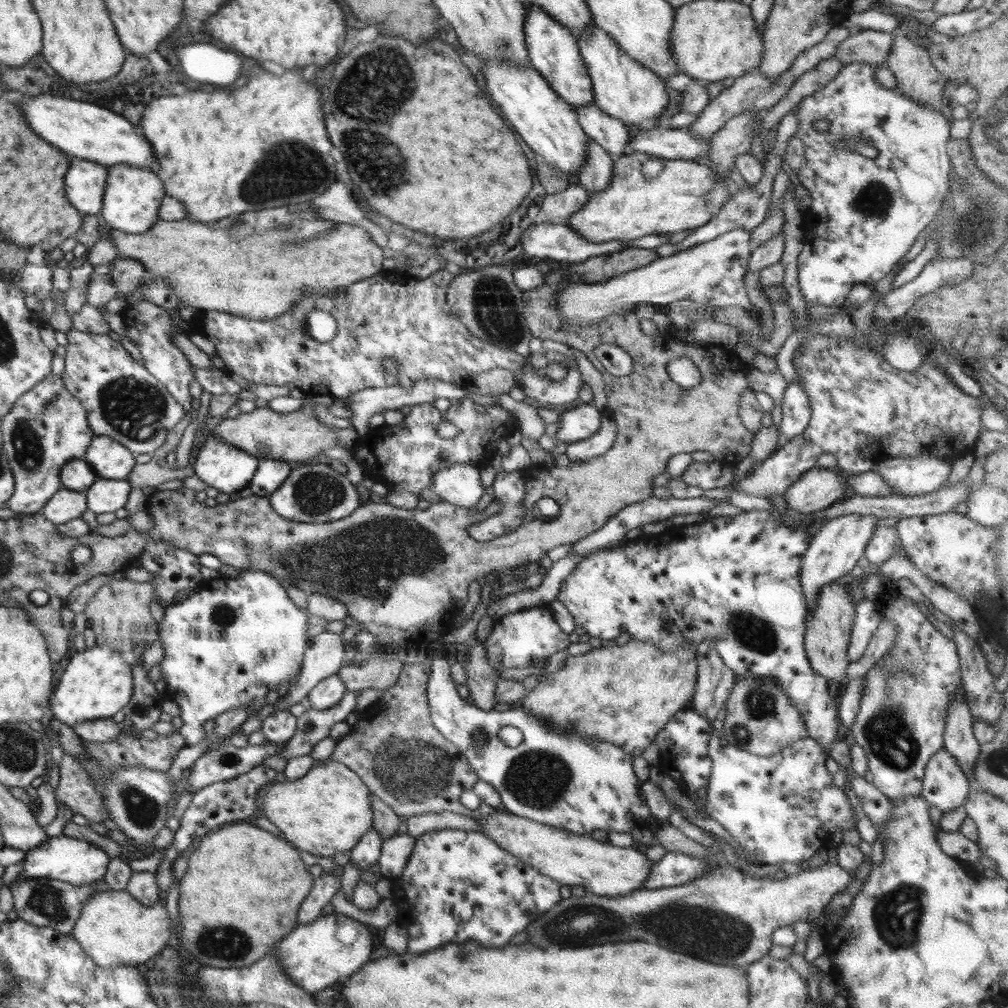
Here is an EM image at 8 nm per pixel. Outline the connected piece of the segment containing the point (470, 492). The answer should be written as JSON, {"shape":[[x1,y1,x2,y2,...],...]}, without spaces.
{"shape":[[455,464,433,476,432,490,441,500,464,508,475,508,486,488,480,481,478,466]]}

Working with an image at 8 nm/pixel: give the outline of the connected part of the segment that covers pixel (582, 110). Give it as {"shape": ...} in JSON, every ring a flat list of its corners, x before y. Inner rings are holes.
{"shape":[[587,104,576,108,578,122,589,138,594,139,616,161,625,155,625,145,631,139,626,125,617,118,602,112,596,104]]}

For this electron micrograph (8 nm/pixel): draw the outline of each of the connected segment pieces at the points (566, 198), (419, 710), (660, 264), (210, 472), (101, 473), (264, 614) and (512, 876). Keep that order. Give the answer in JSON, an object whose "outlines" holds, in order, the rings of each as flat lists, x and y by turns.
{"outlines":[[[571,179,566,190,545,195,540,212,535,218,535,225,545,223,566,225,568,219,588,203,587,192,588,190,579,184,579,181]],[[428,656,428,659,423,662,405,662,396,684,392,688,386,689,382,699,379,699,366,712,367,715,362,720,362,728,358,732,352,732,350,729,348,734,335,744,336,748,332,755,328,756,326,760,314,760,313,767,320,767,326,761,344,764,361,778,372,794,385,802,399,817,409,818,428,812,446,812,446,810,474,819,488,817,489,814,495,812,495,807,481,803,478,808,471,810,464,807,459,801,460,794,470,790,479,781,479,778,476,772,470,768,466,756,454,743,446,740,430,721,427,696,430,668,431,656]],[[736,228,714,240,666,258,660,257,643,268,604,283,586,284,581,280,576,284,570,283,556,295,559,296,557,303,563,320,577,327,590,326,607,316,635,311,640,302,668,305,689,298,710,309,741,306,751,311,751,317,759,321,760,309,750,302,743,284,744,273,752,252,749,245,750,236,751,233,748,231]],[[217,436,210,437,191,461,194,474,200,480,227,494,246,493,259,465,255,456]],[[95,435,83,459,92,465,98,478,122,480,136,466,134,455,130,449,115,441,111,436]],[[241,570,240,578,236,578,236,580,234,578,228,578,228,580,213,578,212,588,206,588,206,590,200,588,185,600,165,609,163,620,158,624,158,635,164,649,162,662,159,663,161,670,160,680,164,680,166,683,166,692,172,697,172,701,175,701,180,707,181,714,179,717,182,719,182,727,177,729,176,732,185,738,188,745,197,745,207,736,202,725,211,719,214,720,214,717,218,716,218,714,226,712,226,710,234,710,234,708,244,708,244,710,248,710,248,718,254,718,254,716,258,716,258,712,262,710,262,706,266,706,266,697,270,690,274,689,278,693,280,685,287,684,290,688,296,684,304,653,310,647,306,641,309,615,306,610,298,608,289,599,285,586,263,570]],[[430,830,426,834,422,834,420,838,415,839,415,845,400,876,391,879,395,885,394,894,398,906,398,913,407,920,406,927,409,934,409,941,407,944,408,954,422,954,424,952,432,951,436,948,443,948,448,944,462,944,468,941,475,941,480,943,484,948,494,948,504,946,512,936,531,924,539,916,548,912,555,904,558,904,563,898,560,895,561,885,556,879,551,879,549,876,538,872,537,868,526,864,517,856,511,855,506,849,503,849,499,844,496,844,488,836,484,836,481,832,466,832,466,830]]]}

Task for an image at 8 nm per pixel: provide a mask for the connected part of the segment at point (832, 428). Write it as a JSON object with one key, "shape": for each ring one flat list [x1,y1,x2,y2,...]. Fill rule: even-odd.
{"shape":[[833,333,827,336,807,335,804,343,794,353,792,363,798,380,807,392,811,419,802,434,781,443,774,453,757,463,750,472,736,477,730,485,734,490,740,490,740,493,766,499,774,495,783,496,786,489,801,474,812,469,819,456,826,453,836,457,836,469,845,475,868,472,888,457,922,454,953,462,957,456,974,453,978,438,987,430,982,425,980,415,984,407,992,405,988,396,972,397,964,393,945,370,930,366,928,362,924,362,914,372,904,372,890,366,868,346,859,348,852,339]]}

